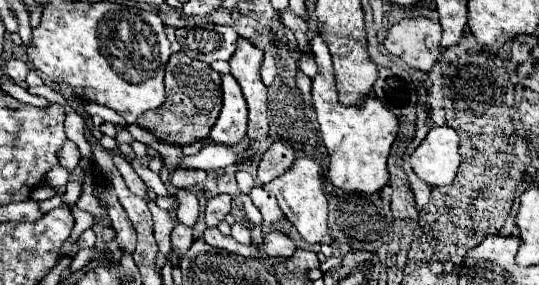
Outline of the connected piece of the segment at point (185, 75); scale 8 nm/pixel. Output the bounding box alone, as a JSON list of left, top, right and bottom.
[136,51,222,147]

